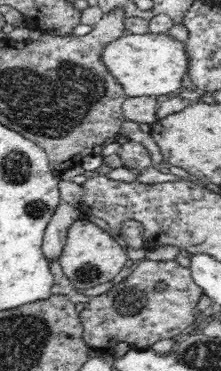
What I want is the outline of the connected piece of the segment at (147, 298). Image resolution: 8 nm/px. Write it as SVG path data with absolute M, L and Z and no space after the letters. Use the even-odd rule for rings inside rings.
M144 260L135 269L125 273L108 292L91 297L90 302L79 307L80 321L84 325L83 339L97 352L113 354L116 344L120 342L128 344L130 349L146 350L158 340L180 338L194 331L196 324L203 321L196 317L196 307L202 296L203 288L194 282L191 270L186 266L180 266L174 260ZM158 284L164 284L164 290L158 290Z

